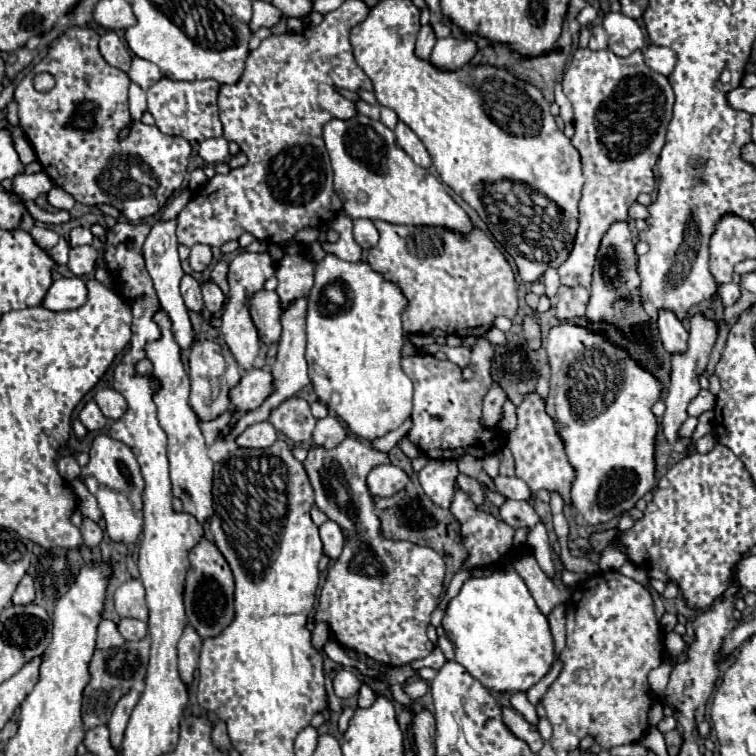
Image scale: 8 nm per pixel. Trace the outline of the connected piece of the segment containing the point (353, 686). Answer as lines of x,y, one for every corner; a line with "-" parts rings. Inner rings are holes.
339,670
339,674
333,678
333,690
339,698
349,698
359,692
361,680
355,672
351,670

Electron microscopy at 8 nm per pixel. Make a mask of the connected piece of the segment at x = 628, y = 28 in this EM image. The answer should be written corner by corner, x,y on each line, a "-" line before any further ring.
609,12
603,18
603,28
609,34
609,50
615,56
629,56
635,50
641,50
645,44
645,36
639,28
639,24
621,14
621,12

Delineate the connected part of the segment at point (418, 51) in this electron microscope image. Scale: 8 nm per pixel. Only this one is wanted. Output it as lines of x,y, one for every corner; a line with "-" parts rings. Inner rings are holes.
429,24
421,26
419,36
417,36
417,44
415,44
415,56
417,56
417,58
421,58
421,60
429,60
435,40
437,40
437,38
435,38
435,34
433,34
431,26
429,26

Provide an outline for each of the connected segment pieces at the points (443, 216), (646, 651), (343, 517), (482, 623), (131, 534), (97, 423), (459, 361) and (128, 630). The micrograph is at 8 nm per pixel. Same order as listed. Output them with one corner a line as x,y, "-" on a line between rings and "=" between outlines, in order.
357,114
351,120
331,120
323,138
335,172
335,192
343,202
343,214
357,220
383,220
405,226
439,226
461,236
473,230
465,210
447,194
443,184
399,148
393,130
377,120
=
617,570
599,572
583,584
597,584
589,590
583,586
567,602
567,646
561,652
563,672
543,696
547,718
553,724
551,744
555,750
575,750
585,736
593,736
605,750
621,744
633,744
649,728
647,714
651,708
647,674
663,662
663,632
655,616
653,598
645,586
619,574
=
347,436
339,446
331,450
311,446
307,458
303,460
303,466
315,490
315,506
323,514
329,514
329,518
335,520
339,526
345,526
343,532
347,532
343,554
329,568
327,582
321,588
315,620
327,622
331,634
341,646
363,652
369,658
395,668
425,658
433,650
433,644
427,638
427,626
431,612
437,608
439,594
443,592
445,562
429,546
419,546
407,540
387,540
381,536
381,522
379,516
375,514
373,498
367,492
365,478
371,468
389,463
387,452
379,452
369,442
351,436
=
499,568
489,576
467,578
459,594
449,600
441,622
447,638
455,646
455,662
459,662
483,686
497,692
525,692
535,686
553,666
553,636
547,618
539,612
523,578
513,568
=
99,434
93,440
91,452
89,452
89,464
81,470
81,480
83,484
87,484
89,492
99,502
99,510
103,514
105,530
109,538
115,542
133,544
139,538
141,526
143,526
143,488
145,488
143,476
133,452
125,444
111,440
111,436
=
93,400
83,406
83,410
79,412
79,420
87,430
101,430
105,426
105,416
=
459,346
459,348
447,348
445,350
447,360
451,360
453,364
467,368
469,366
469,358
471,358
471,350
467,346
=
121,618
119,632
125,640
143,640
147,634
147,624
133,618

